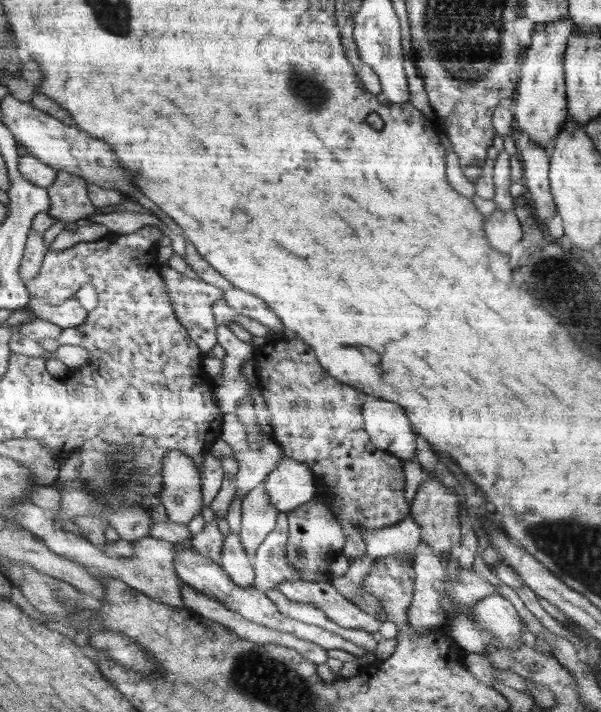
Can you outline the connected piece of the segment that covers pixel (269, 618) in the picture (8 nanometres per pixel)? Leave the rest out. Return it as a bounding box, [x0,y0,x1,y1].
[173,539,365,657]

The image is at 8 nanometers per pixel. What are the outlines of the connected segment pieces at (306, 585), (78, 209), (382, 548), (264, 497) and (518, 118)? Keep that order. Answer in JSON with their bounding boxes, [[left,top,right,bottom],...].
[[279,579,380,633],[47,170,99,224],[361,517,421,560],[237,484,279,558],[513,16,574,150]]

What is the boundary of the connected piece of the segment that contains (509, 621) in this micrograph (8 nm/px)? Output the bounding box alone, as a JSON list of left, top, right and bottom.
[469,593,523,648]

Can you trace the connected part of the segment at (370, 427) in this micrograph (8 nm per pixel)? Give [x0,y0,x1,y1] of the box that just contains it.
[361,395,417,461]

